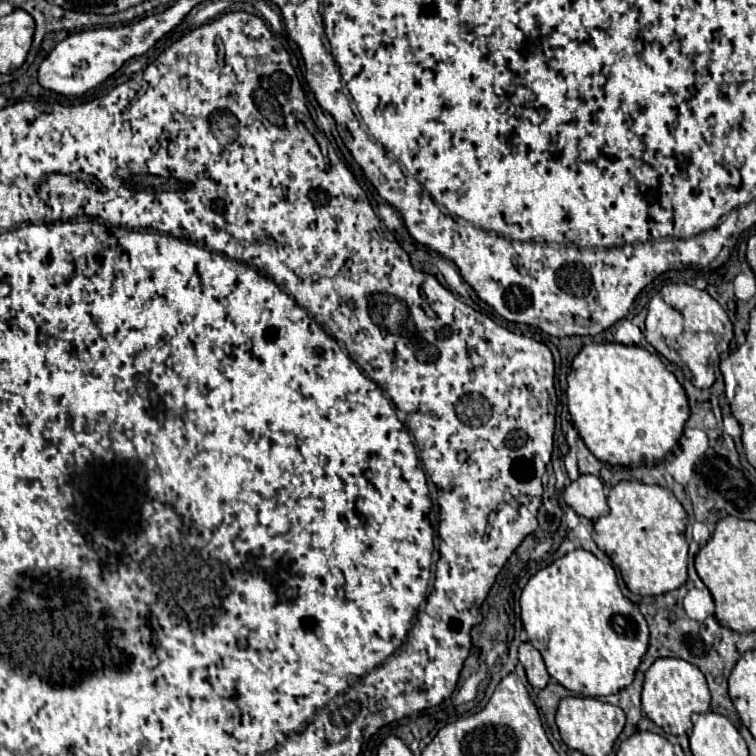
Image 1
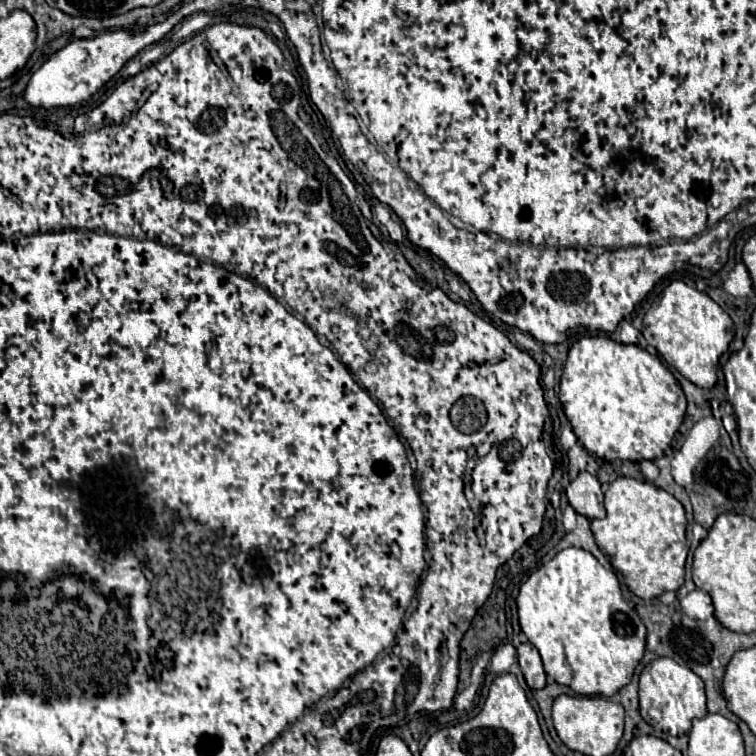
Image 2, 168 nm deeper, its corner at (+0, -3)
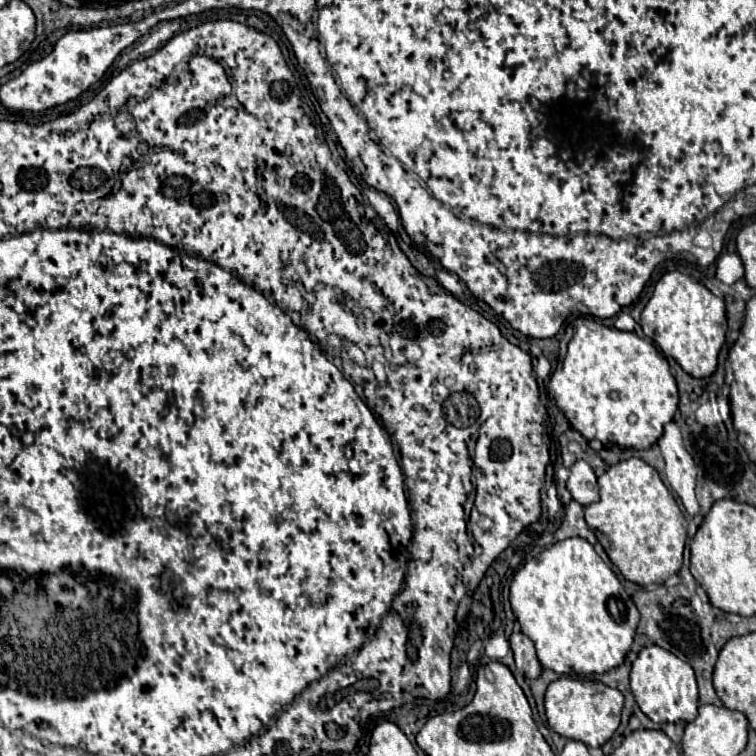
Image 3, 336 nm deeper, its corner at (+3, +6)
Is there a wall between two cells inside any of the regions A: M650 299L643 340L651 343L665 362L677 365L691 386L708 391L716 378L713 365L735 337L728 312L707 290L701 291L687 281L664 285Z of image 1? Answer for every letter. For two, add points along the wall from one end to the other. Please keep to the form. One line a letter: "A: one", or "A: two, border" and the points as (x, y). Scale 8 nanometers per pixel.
A: one

